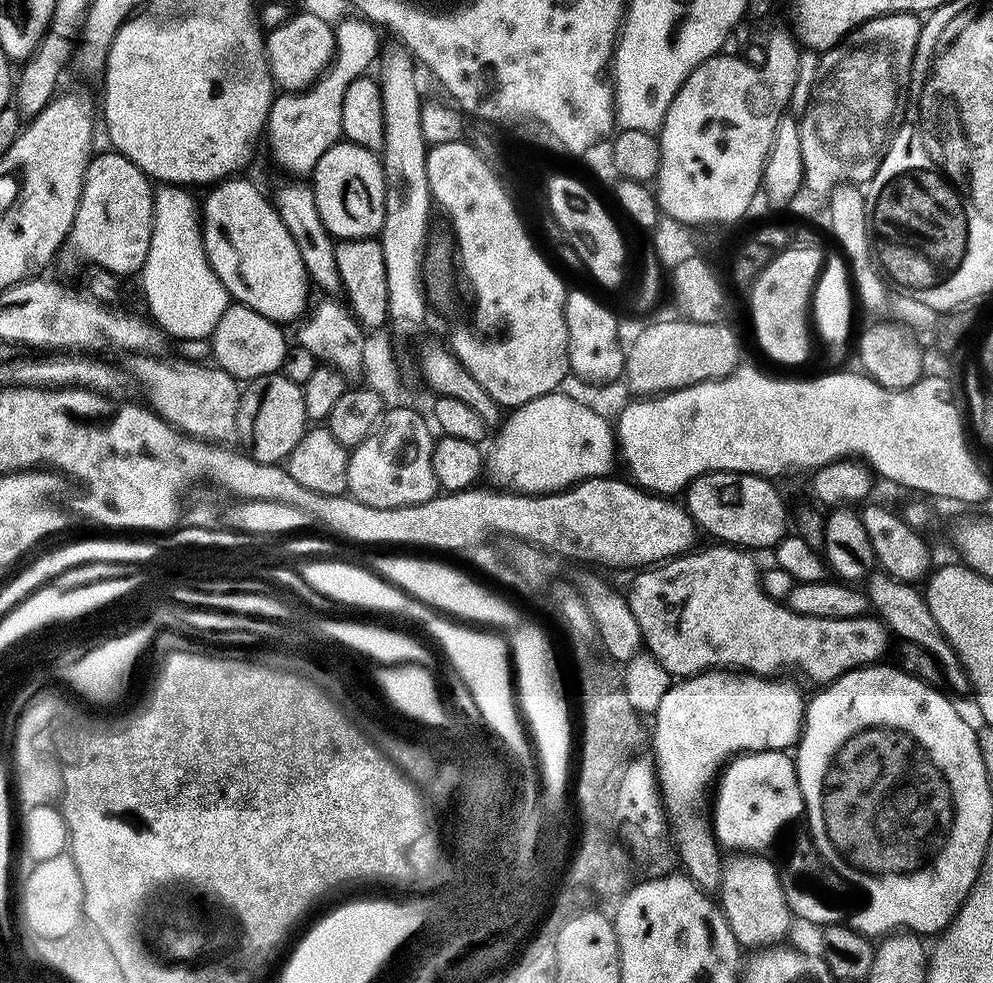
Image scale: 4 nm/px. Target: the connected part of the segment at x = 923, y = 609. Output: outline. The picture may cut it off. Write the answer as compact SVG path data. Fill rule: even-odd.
M876 570L867 577L866 593L871 604L871 611L875 613L881 624L888 629L893 637L912 642L922 646L933 656L939 665L943 679L948 679L948 684L956 692L968 692L970 685L966 670L956 657L956 652L950 642L942 634L938 622L934 622L934 614L930 614L930 606L924 600L923 591L915 583L896 580L883 570Z

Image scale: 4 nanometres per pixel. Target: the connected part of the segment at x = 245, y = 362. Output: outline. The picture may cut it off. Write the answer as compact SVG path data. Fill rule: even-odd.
M229 303L222 318L218 318L218 326L214 326L210 337L212 356L216 367L226 371L240 382L257 380L280 372L290 347L290 341L284 337L285 329L275 324L270 318L258 314L245 304Z

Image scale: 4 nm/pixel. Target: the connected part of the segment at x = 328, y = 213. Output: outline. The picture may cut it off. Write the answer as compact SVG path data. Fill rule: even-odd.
M339 142L318 159L310 175L318 214L329 236L341 240L371 240L383 230L386 210L381 157L357 144Z

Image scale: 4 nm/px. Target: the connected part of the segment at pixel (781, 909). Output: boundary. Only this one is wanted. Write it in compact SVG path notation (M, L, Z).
M736 854L724 864L721 874L721 886L718 893L718 903L724 913L730 930L734 930L734 938L740 943L741 949L760 950L765 946L775 945L783 941L788 935L793 914L788 908L786 894L784 893L784 880L780 872L767 859L764 854Z

